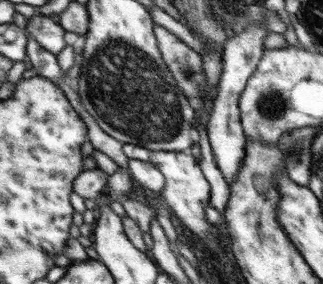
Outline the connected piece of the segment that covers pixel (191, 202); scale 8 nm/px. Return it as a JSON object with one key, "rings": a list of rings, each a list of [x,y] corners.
{"rings":[[[156,151],[150,152],[150,160],[153,165],[158,166],[166,176],[166,185],[161,193],[173,213],[196,235],[207,249],[209,241],[217,239],[217,231],[213,224],[205,221],[203,209],[209,205],[209,181],[205,179],[200,162],[190,152],[180,151]]]}

